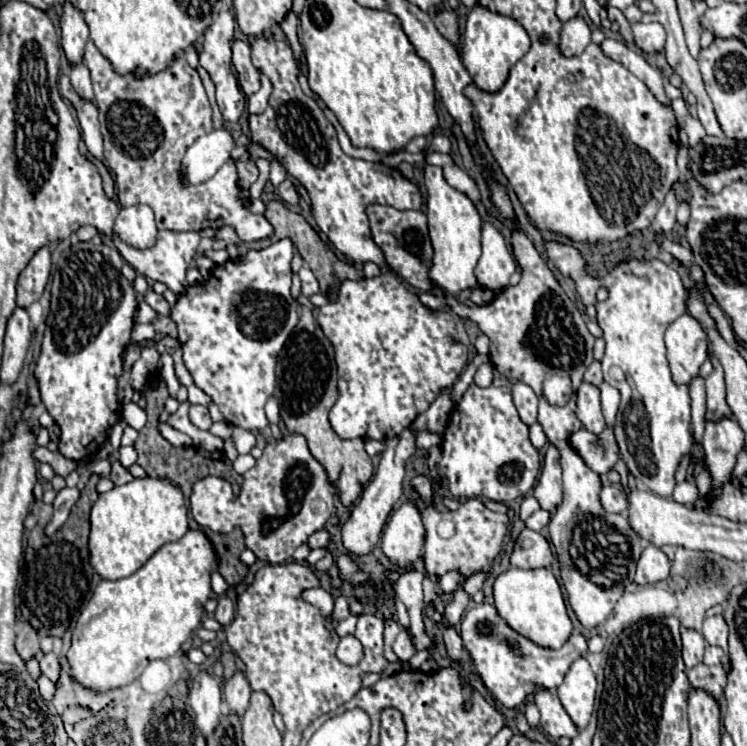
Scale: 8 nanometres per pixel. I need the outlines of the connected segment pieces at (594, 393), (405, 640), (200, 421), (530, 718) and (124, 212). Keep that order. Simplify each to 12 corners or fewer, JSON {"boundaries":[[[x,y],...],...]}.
{"boundaries":[[[581,383],[577,417],[595,435],[603,433],[605,419],[599,389]],[[401,629],[393,651],[401,661],[415,655],[407,629]],[[191,405],[189,419],[197,429],[211,427],[211,415],[203,405]],[[533,701],[525,703],[525,717],[531,729],[539,725],[539,709]],[[147,205],[123,207],[113,231],[133,249],[151,249],[157,225]]]}

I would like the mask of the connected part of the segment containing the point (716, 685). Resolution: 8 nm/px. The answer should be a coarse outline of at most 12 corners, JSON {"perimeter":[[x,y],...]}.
{"perimeter":[[699,663],[687,677],[719,703],[731,667]]}

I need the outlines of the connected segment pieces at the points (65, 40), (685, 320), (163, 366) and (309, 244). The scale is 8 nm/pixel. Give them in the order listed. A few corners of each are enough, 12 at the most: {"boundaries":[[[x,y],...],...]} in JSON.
{"boundaries":[[[69,1],[63,5],[61,45],[69,65],[79,65],[89,27]],[[691,315],[669,325],[673,381],[689,385],[707,359],[707,335]],[[161,354],[157,368],[175,399],[179,381],[173,367],[173,357]],[[271,201],[265,213],[275,227],[271,243],[291,239],[315,273],[321,293],[337,299],[345,279],[363,271],[321,241],[297,213]]]}

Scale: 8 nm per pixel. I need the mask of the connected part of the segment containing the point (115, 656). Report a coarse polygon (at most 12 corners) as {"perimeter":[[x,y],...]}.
{"perimeter":[[203,531],[101,581],[67,661],[85,689],[175,655],[211,597]]}

